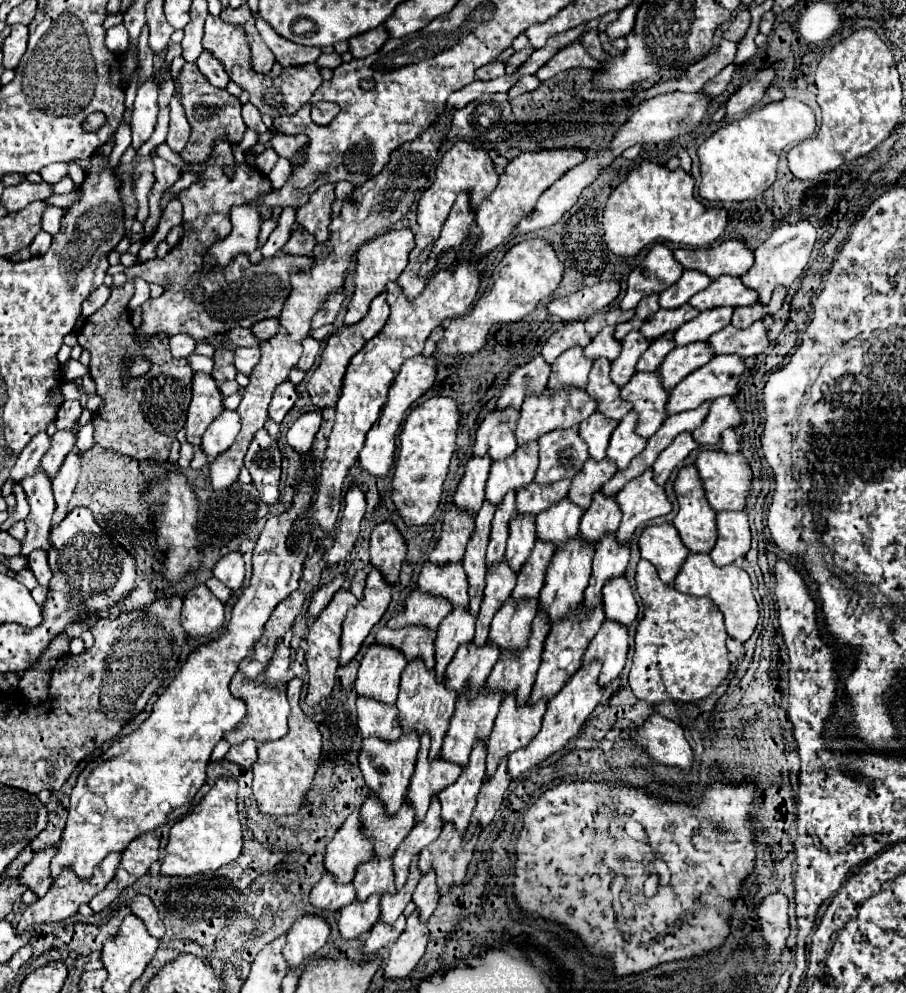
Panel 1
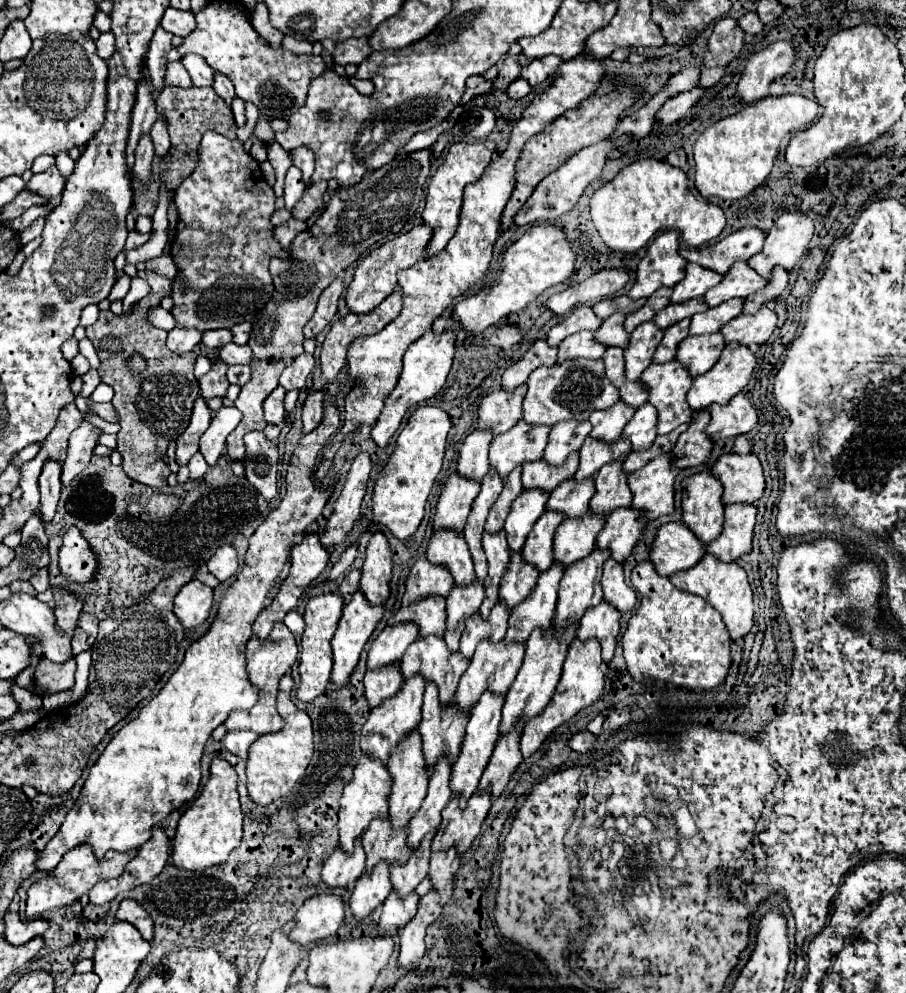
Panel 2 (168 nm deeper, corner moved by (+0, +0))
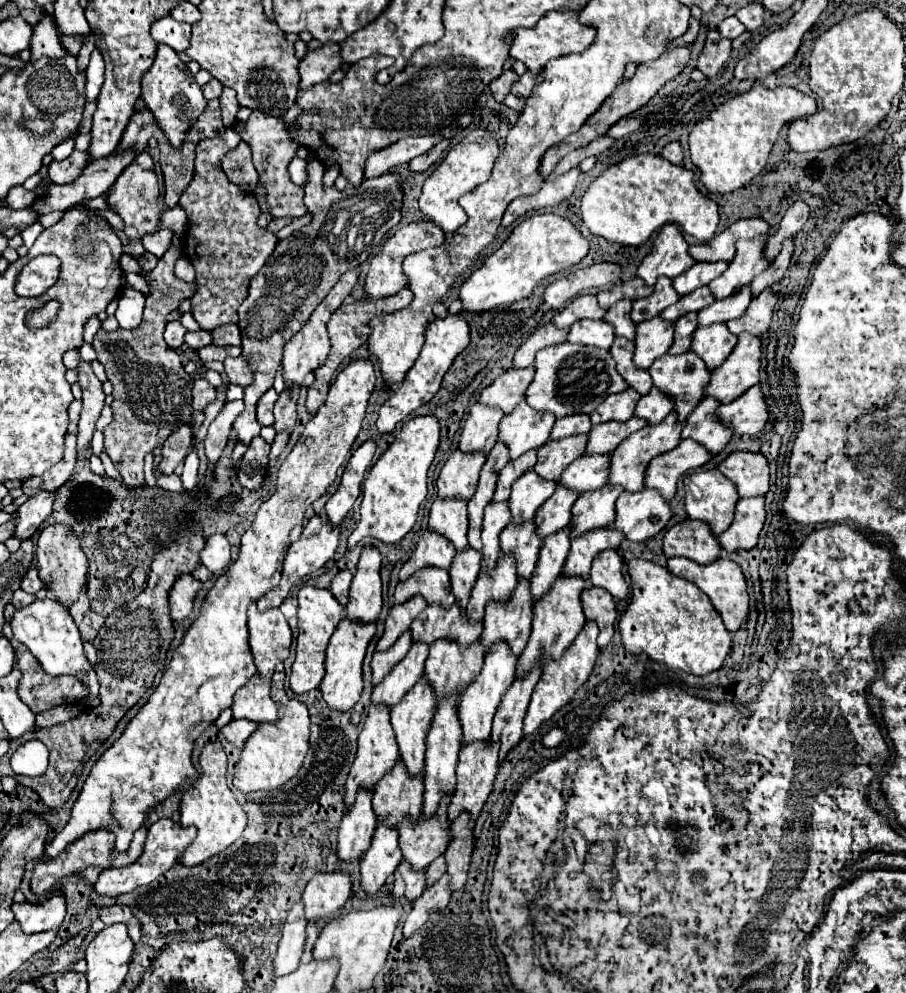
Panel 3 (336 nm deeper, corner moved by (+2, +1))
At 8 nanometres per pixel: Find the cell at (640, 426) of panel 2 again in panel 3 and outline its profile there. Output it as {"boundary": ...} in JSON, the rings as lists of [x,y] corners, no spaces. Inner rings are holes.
{"boundary":[[[652,387],[648,395],[642,395],[636,405],[636,415],[646,419],[650,425],[660,423],[674,407],[674,399],[662,393],[658,387]]]}

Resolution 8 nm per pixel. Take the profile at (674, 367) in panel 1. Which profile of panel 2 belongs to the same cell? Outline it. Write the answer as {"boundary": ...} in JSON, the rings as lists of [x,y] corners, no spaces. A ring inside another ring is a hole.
{"boundary":[[[720,334],[688,336],[680,342],[676,360],[688,370],[692,378],[708,372],[720,358],[726,342]]]}

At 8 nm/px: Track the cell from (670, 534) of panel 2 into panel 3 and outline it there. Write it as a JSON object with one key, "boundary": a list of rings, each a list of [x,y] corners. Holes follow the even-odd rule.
{"boundary":[[[686,519],[676,523],[664,535],[666,557],[688,557],[698,563],[714,563],[722,555],[718,537],[704,521]]]}

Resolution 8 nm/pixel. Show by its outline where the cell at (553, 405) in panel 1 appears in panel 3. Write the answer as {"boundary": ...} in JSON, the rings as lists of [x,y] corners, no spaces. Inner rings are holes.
{"boundary":[[[558,343],[538,351],[536,355],[536,375],[526,391],[526,401],[536,411],[550,411],[556,417],[574,413],[592,413],[606,395],[624,391],[628,383],[616,371],[616,361],[610,351],[588,347],[580,343]]]}

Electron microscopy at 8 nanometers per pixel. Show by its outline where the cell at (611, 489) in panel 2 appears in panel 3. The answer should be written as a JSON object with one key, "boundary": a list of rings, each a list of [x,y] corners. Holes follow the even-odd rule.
{"boundary":[[[672,411],[662,423],[656,423],[656,425],[646,425],[644,429],[632,433],[628,439],[624,439],[612,453],[612,463],[610,463],[610,483],[612,485],[622,485],[626,491],[642,491],[644,489],[644,475],[646,475],[646,469],[648,469],[648,463],[674,449],[678,443],[680,443],[680,433],[684,429],[684,423],[678,421],[676,417],[676,411]]]}

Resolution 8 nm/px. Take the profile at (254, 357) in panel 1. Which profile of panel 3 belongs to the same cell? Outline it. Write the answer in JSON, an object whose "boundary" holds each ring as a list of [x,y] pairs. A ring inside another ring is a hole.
{"boundary":[[[206,345],[198,349],[198,357],[202,361],[224,361],[226,357],[238,357],[242,351],[240,347],[218,347],[218,345]]]}

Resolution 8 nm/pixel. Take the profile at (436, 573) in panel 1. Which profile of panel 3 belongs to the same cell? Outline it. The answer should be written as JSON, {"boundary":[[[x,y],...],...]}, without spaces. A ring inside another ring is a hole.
{"boundary":[[[436,497],[430,507],[428,529],[446,535],[446,539],[450,539],[458,551],[466,549],[468,545],[466,501],[460,497],[448,497],[448,499]]]}

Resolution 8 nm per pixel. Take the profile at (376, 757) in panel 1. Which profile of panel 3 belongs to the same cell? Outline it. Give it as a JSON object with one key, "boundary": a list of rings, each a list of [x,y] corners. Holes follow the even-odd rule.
{"boundary":[[[412,641],[406,657],[392,667],[392,671],[378,683],[374,685],[372,691],[372,703],[386,703],[394,705],[402,701],[406,691],[424,675],[424,661],[428,657],[428,647],[422,641]]]}

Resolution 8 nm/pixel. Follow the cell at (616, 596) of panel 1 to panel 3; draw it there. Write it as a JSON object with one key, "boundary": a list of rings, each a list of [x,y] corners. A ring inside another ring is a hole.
{"boundary":[[[606,549],[594,559],[590,569],[590,583],[604,587],[614,599],[622,601],[628,595],[628,585],[622,577],[622,557],[614,549]]]}

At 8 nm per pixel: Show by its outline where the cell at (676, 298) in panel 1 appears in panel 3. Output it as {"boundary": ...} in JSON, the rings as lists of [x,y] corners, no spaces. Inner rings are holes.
{"boundary":[[[716,261],[716,263],[696,263],[694,267],[690,267],[688,271],[684,271],[682,275],[678,275],[672,283],[674,289],[678,291],[678,295],[686,295],[692,293],[694,289],[708,285],[712,279],[716,279],[718,275],[722,275],[726,271],[728,263],[726,261]]]}

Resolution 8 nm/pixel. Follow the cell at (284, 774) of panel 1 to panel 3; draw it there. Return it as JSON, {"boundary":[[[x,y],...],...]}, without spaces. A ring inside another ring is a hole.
{"boundary":[[[274,673],[272,677],[272,701],[278,705],[278,719],[274,723],[260,723],[258,729],[246,739],[242,755],[234,767],[234,787],[240,791],[260,791],[276,789],[298,773],[304,755],[308,751],[310,719],[308,709],[302,701],[290,699],[284,691],[284,673]]]}

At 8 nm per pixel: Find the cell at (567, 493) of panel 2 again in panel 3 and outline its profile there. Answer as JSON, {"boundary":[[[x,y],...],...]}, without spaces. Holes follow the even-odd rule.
{"boundary":[[[582,455],[572,461],[560,477],[560,483],[578,493],[596,491],[608,483],[610,455]]]}

